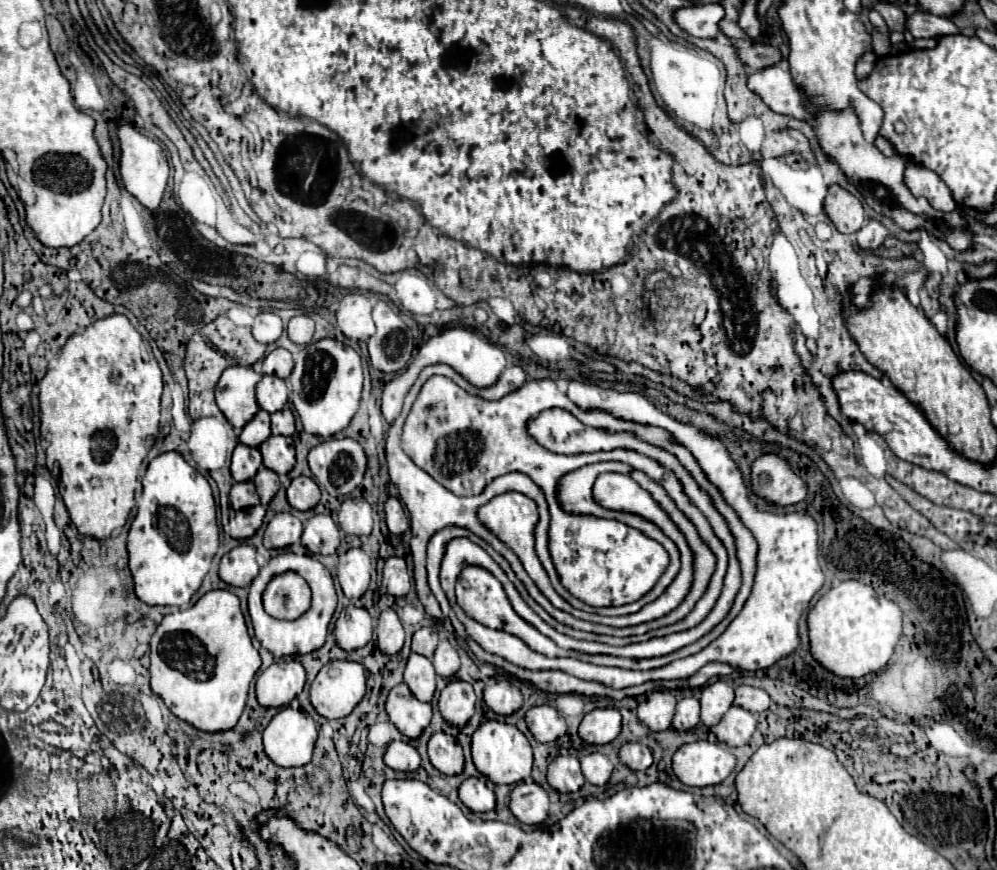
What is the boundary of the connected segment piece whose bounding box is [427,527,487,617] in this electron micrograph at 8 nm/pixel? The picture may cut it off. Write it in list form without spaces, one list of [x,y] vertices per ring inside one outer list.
[[[443,527],[441,531],[437,531],[431,539],[429,539],[429,545],[427,545],[427,573],[429,573],[429,587],[433,591],[433,595],[437,597],[437,601],[441,603],[441,609],[447,617],[453,617],[453,609],[451,605],[447,603],[447,597],[439,585],[439,565],[441,565],[441,557],[443,557],[443,549],[445,549],[445,543],[453,537],[469,537],[471,541],[475,541],[477,545],[485,547],[487,541],[483,541],[481,537],[477,537],[475,533],[471,533],[469,529],[463,529],[463,527]]]

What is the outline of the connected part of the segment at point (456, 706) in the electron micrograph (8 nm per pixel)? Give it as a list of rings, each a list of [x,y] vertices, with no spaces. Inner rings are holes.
[[[451,679],[439,697],[443,719],[455,727],[463,727],[475,713],[475,693],[467,681]]]

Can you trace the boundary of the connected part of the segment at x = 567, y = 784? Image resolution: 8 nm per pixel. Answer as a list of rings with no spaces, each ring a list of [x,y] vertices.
[[[563,755],[555,757],[551,761],[551,765],[549,765],[547,781],[559,793],[579,791],[581,785],[585,783],[585,777],[581,773],[577,757],[571,757],[571,755],[567,755],[567,757],[563,757]]]

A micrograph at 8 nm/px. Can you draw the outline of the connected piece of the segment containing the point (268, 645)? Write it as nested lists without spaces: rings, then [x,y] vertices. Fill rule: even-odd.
[[[285,551],[281,555],[275,555],[269,559],[269,563],[265,567],[259,569],[259,575],[253,579],[253,583],[249,585],[249,615],[251,615],[251,623],[255,629],[255,639],[261,643],[261,647],[265,647],[267,651],[271,651],[275,657],[283,657],[283,655],[297,655],[297,653],[311,653],[315,649],[319,649],[325,643],[325,635],[327,635],[327,627],[329,621],[333,617],[333,611],[337,607],[337,595],[335,595],[335,587],[333,587],[333,577],[327,571],[325,565],[321,565],[317,559],[313,559],[311,555],[295,555],[291,551]],[[285,571],[295,571],[299,573],[311,587],[313,591],[313,599],[311,599],[311,607],[309,611],[305,611],[301,617],[293,619],[293,621],[279,621],[273,619],[271,615],[267,615],[263,611],[261,605],[261,593],[267,587],[267,583],[271,581],[271,577],[281,575]]]

